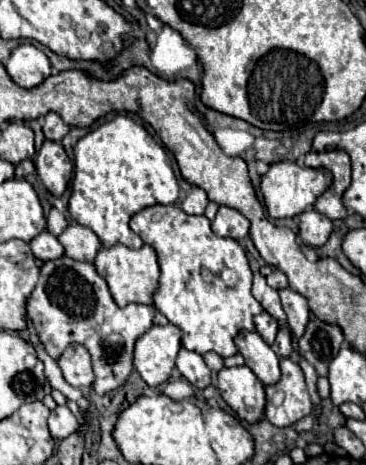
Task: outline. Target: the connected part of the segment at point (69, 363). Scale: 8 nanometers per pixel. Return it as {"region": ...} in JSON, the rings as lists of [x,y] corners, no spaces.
{"region":[[[77,343],[69,345],[57,363],[69,385],[73,385],[77,389],[85,389],[85,387],[93,385],[95,375],[91,369],[91,355],[83,345],[77,345]]]}

